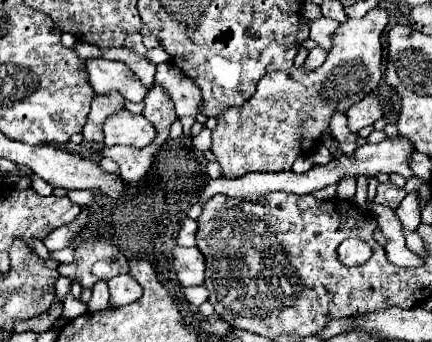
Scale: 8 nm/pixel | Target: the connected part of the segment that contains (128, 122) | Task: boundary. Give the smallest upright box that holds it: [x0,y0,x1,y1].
[103,108,155,148]

